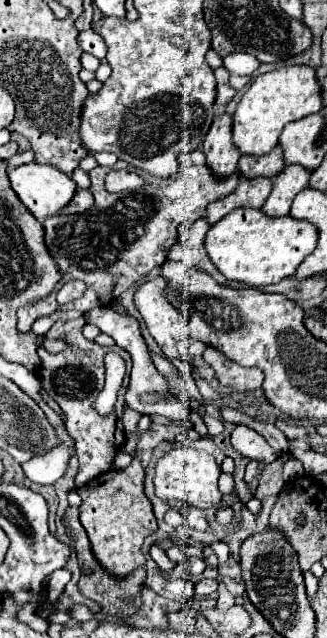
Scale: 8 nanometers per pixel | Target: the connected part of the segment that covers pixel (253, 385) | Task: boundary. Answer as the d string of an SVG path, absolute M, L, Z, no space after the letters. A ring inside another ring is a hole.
M206 348L202 354L206 364L210 364L216 372L216 380L222 386L238 390L240 394L252 394L262 386L264 374L258 368L242 368L236 362L230 362L224 354L214 348Z

